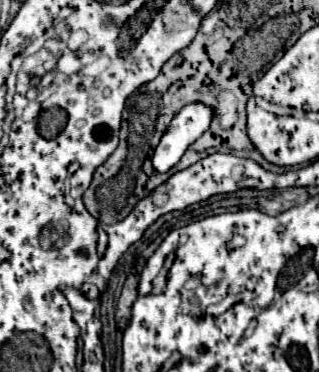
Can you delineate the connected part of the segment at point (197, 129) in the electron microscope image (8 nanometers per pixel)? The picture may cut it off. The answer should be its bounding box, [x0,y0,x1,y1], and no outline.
[153,103,213,173]

